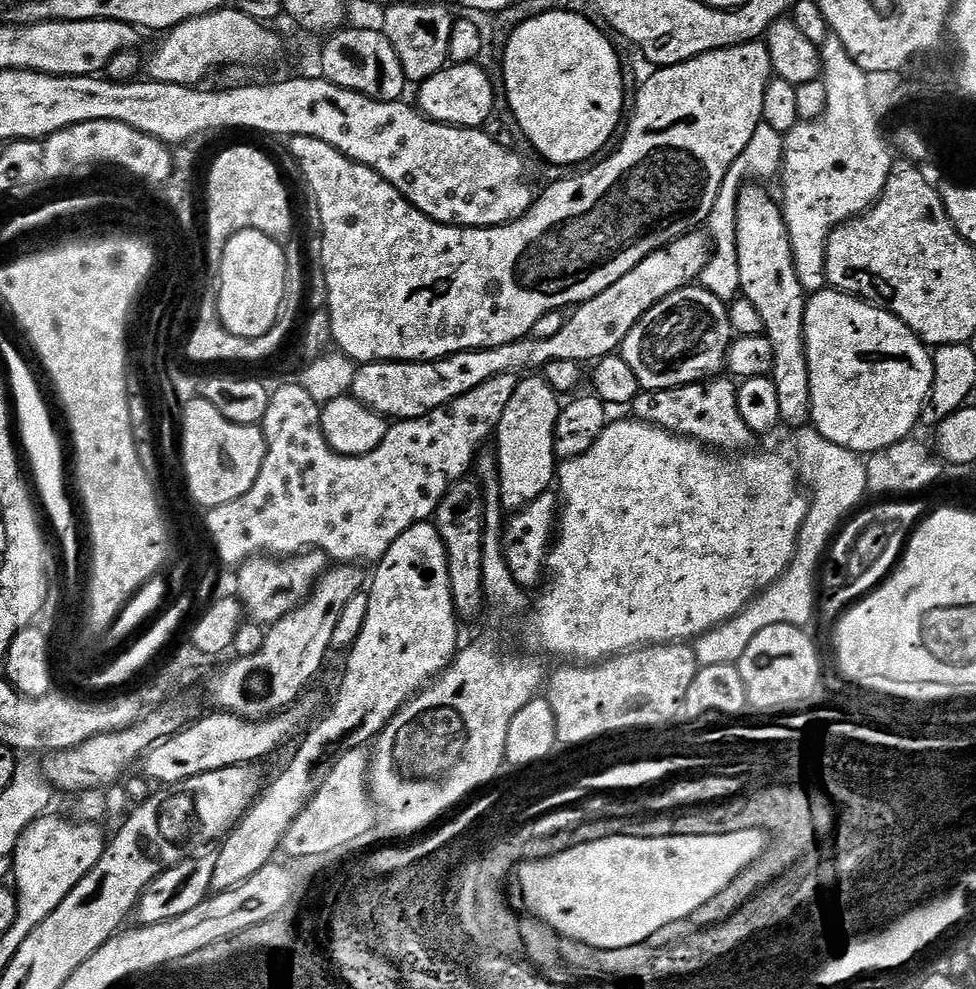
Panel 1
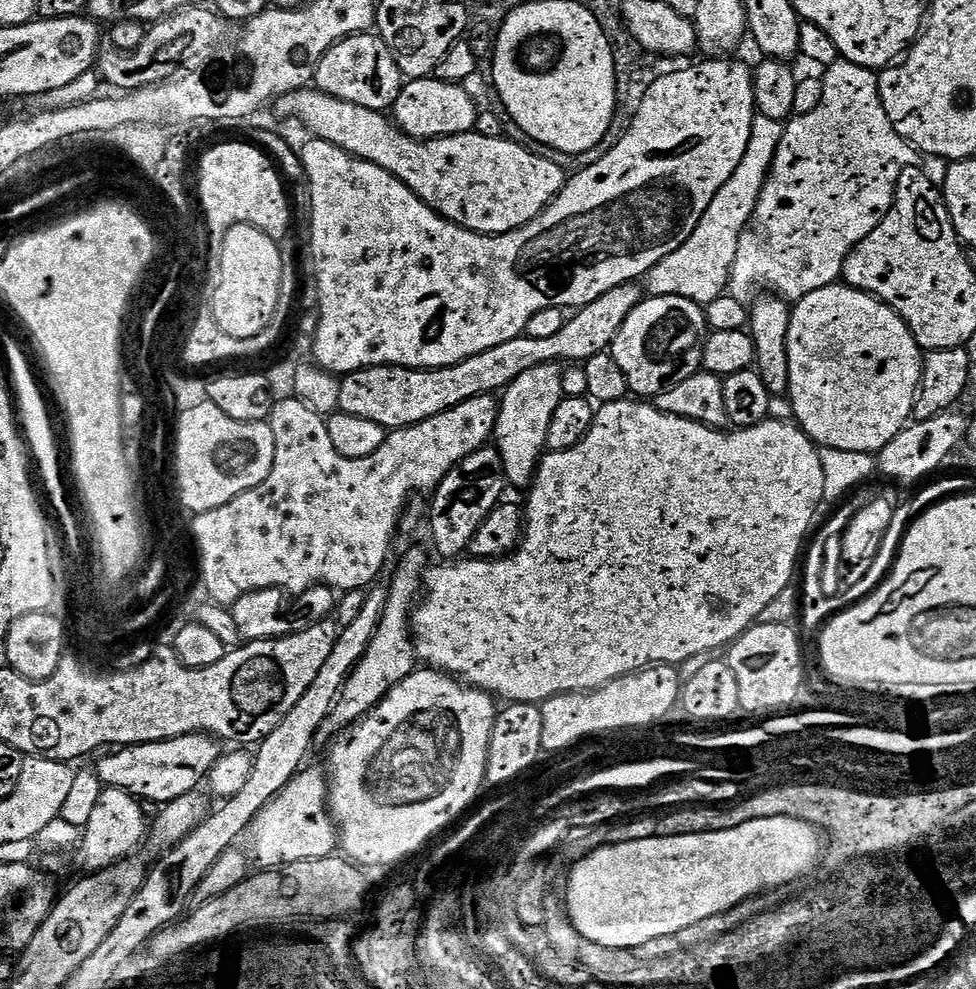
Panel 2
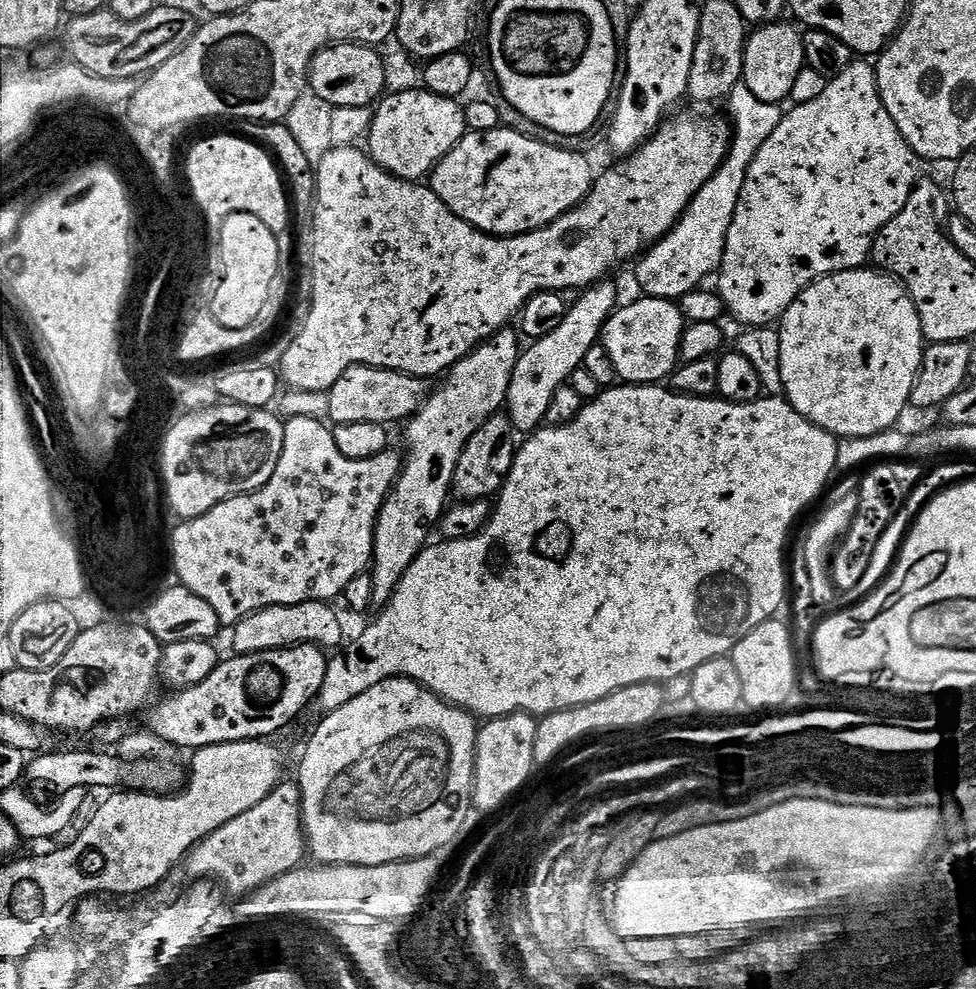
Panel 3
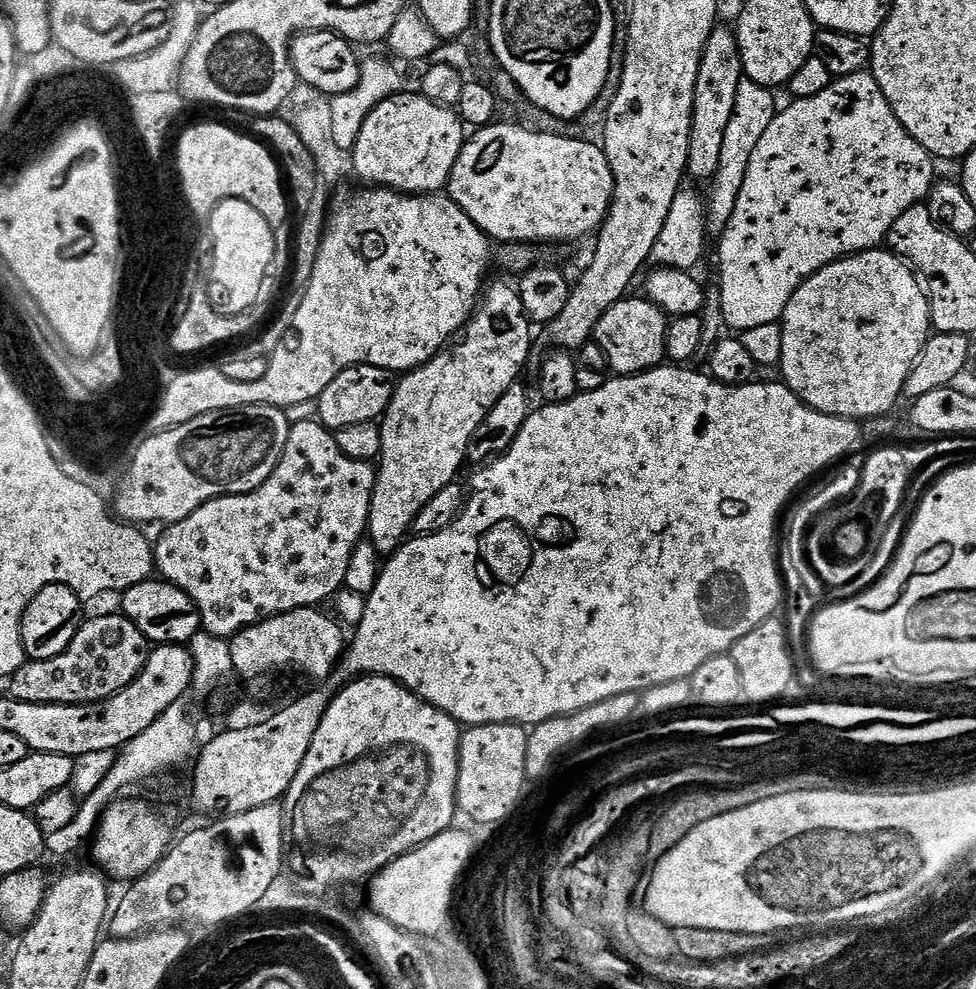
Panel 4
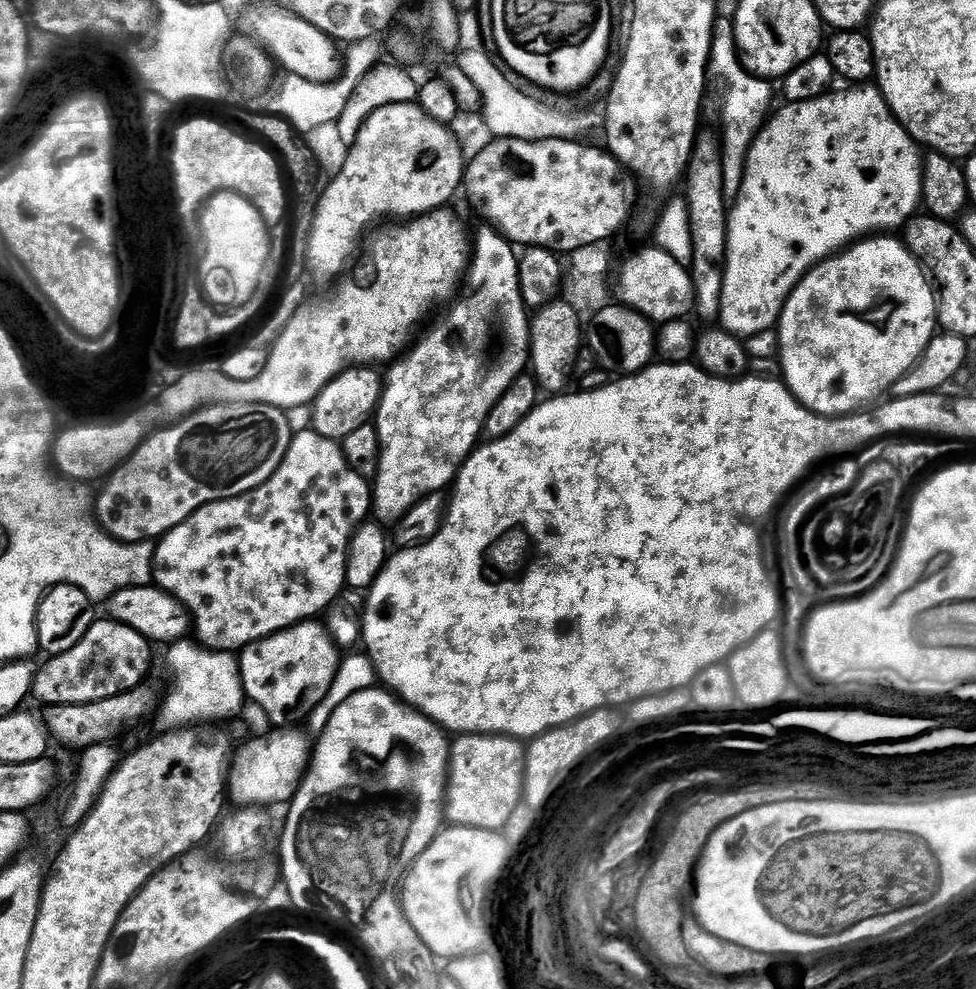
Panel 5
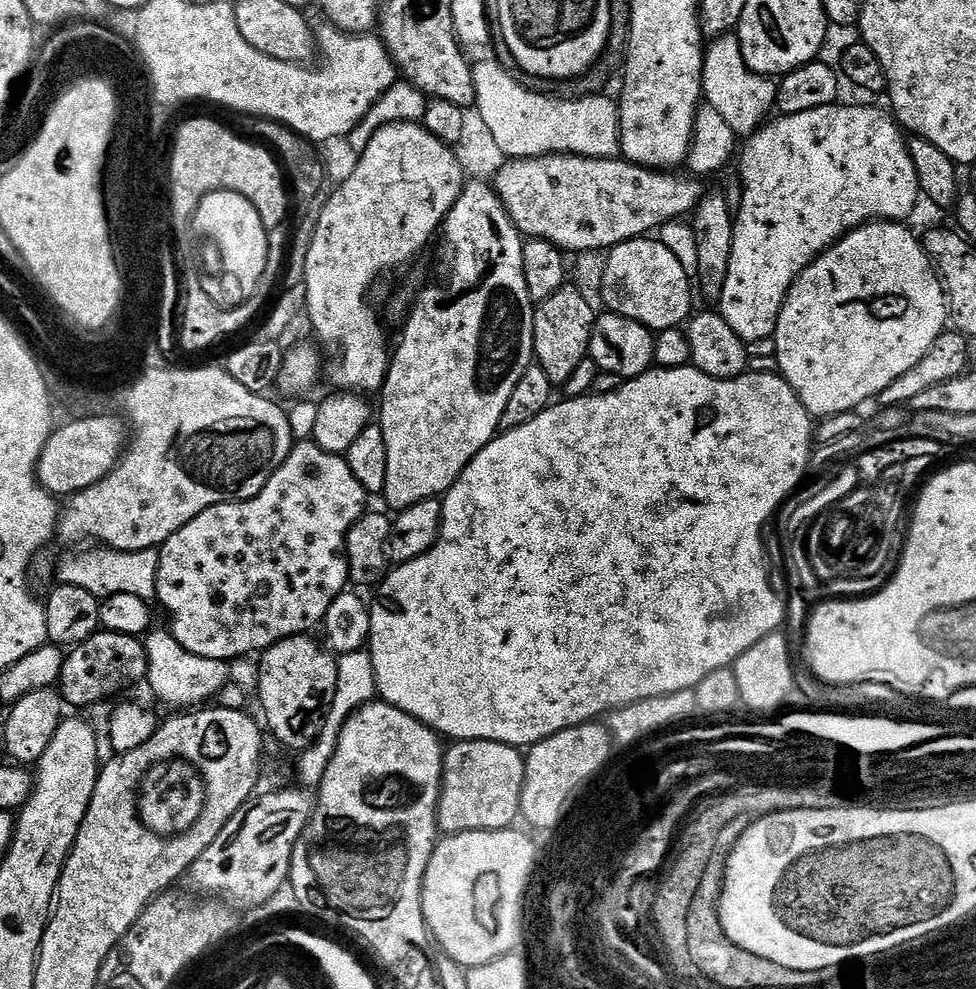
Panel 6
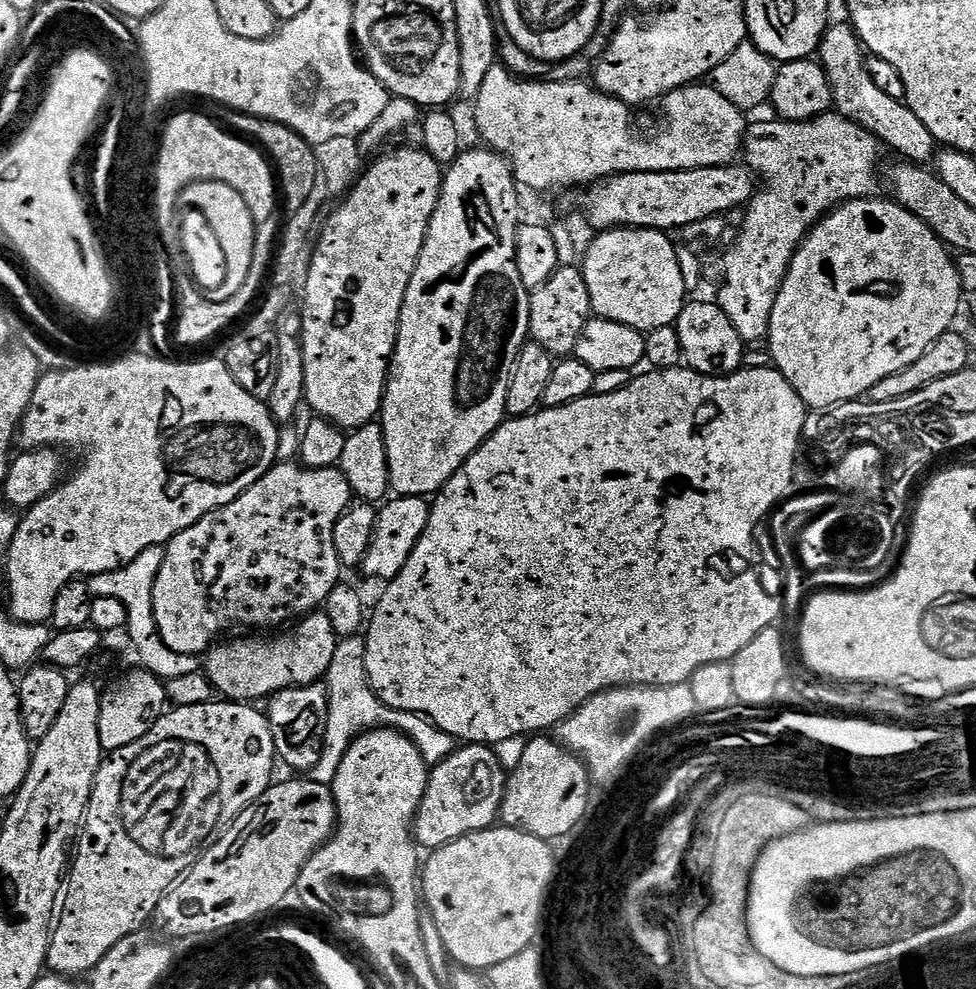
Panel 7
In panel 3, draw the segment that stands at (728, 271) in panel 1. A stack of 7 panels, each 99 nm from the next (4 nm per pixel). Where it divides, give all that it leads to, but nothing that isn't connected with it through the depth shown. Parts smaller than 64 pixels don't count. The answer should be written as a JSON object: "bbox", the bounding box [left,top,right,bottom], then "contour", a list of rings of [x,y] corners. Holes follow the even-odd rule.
{"bbox":[636,82,782,301],"contour":[[[743,82],[736,84],[726,99],[727,115],[730,117],[732,145],[728,147],[728,157],[722,166],[702,186],[700,195],[690,202],[688,209],[681,214],[680,220],[657,244],[652,245],[639,257],[636,268],[636,284],[644,296],[659,300],[679,301],[691,292],[697,291],[708,275],[720,267],[726,246],[726,234],[750,170],[750,162],[762,150],[762,142],[778,130],[782,115],[781,105],[762,102]]]}

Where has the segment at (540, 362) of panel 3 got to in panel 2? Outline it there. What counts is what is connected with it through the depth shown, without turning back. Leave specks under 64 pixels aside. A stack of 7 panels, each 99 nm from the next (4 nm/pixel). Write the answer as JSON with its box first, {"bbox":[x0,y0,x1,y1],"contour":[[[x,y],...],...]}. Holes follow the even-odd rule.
{"bbox":[494,363,566,489],"contour":[[[555,363],[534,366],[534,370],[518,374],[518,378],[514,378],[503,389],[496,413],[494,447],[500,452],[505,478],[512,488],[527,489],[545,455],[550,434],[550,418],[554,418],[554,410],[558,410],[560,401],[566,395],[564,380],[556,368],[559,367]]]}

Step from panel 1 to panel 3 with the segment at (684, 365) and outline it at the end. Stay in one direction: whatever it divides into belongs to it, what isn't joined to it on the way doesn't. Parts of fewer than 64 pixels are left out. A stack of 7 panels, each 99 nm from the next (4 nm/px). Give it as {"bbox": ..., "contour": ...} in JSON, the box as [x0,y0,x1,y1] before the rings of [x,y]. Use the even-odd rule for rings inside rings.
{"bbox":[602,296,686,384],"contour":[[[653,296],[617,307],[604,324],[602,345],[609,352],[617,377],[624,384],[654,384],[667,381],[681,363],[680,343],[684,341],[686,319],[681,305]]]}

